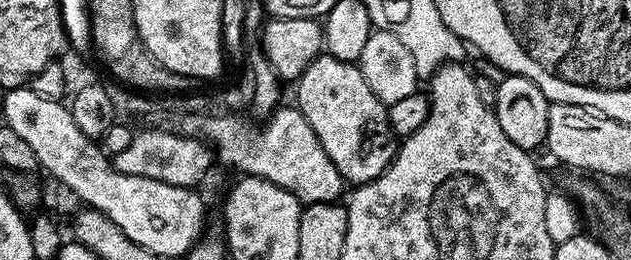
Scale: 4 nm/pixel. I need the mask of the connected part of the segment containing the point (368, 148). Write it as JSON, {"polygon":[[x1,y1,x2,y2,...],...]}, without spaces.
{"polygon":[[321,55,310,63,310,67,306,67,299,81,295,82,294,89,296,89,295,108,299,109,306,123,314,127,314,135,318,135,318,143,326,147,326,155,330,155,330,163,338,167,338,171,349,186,365,185,367,181,378,179,378,175,387,171,396,157,398,138,388,122,388,106,380,102,378,95,374,95,374,91,370,91,370,83,366,83,359,64]]}

